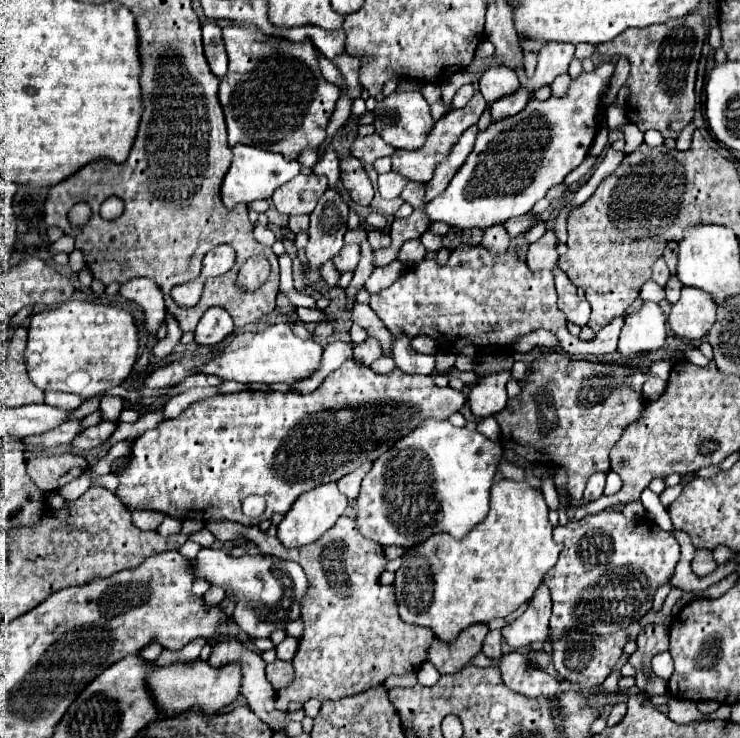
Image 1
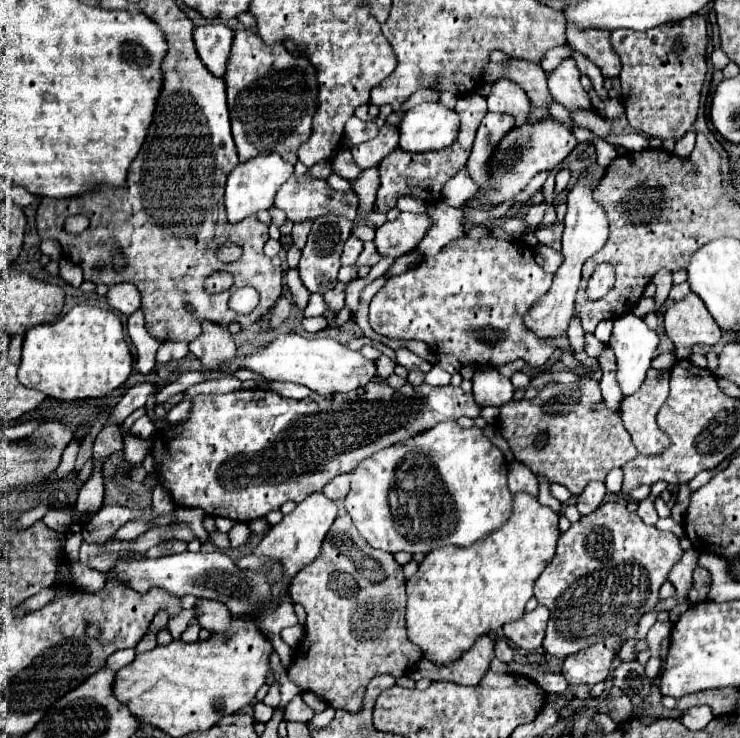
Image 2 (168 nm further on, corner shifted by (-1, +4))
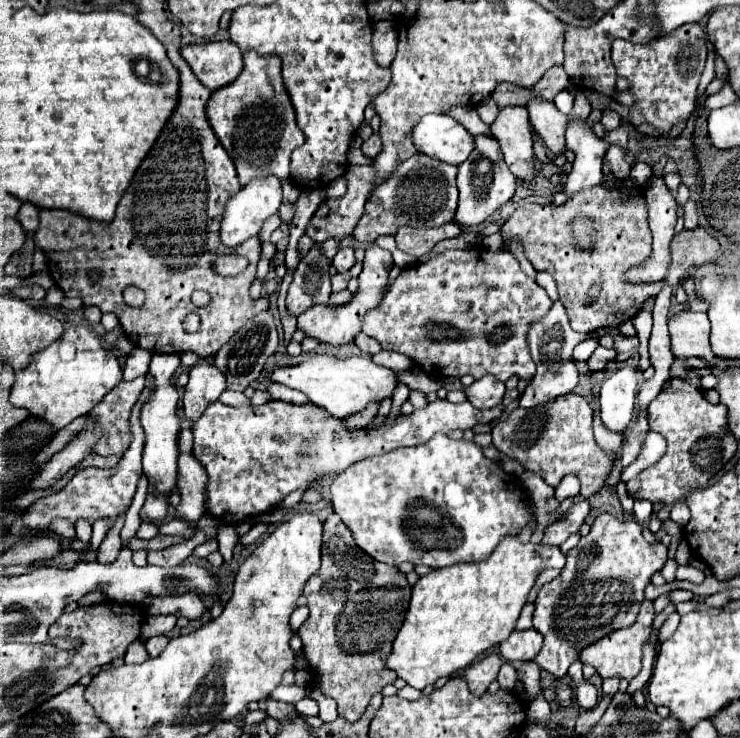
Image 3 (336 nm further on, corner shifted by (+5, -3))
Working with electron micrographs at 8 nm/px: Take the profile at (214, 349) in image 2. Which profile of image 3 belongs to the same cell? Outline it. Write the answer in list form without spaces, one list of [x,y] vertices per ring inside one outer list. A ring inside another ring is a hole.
[[[195,364],[189,370],[189,384],[183,394],[183,410],[189,420],[199,420],[207,410],[207,404],[219,400],[225,390],[225,378],[213,364]]]

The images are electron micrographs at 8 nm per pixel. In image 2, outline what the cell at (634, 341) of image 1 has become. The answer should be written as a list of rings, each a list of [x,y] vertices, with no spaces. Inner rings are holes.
[[[625,313],[621,317],[615,319],[615,327],[609,339],[611,349],[615,351],[617,357],[617,381],[621,383],[623,395],[631,395],[639,389],[639,385],[645,379],[647,369],[651,367],[651,359],[655,357],[655,351],[659,347],[659,333],[655,329],[651,329],[641,317],[637,317],[635,313]]]

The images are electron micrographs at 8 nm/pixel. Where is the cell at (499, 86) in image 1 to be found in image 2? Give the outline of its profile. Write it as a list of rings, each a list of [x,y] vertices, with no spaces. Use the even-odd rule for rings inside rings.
[[[499,79],[493,83],[491,93],[487,95],[489,111],[501,111],[511,113],[515,117],[515,125],[521,125],[527,121],[527,113],[531,109],[527,93],[509,79]]]

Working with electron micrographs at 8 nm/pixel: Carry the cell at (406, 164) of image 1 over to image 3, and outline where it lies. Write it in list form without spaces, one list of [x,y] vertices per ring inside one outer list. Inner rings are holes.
[[[411,156],[395,168],[391,178],[383,182],[371,200],[365,204],[365,214],[359,220],[353,238],[361,244],[373,244],[379,236],[395,236],[401,226],[413,228],[437,228],[451,222],[457,210],[457,166],[435,164],[435,160],[419,160]],[[399,190],[413,190],[419,196],[399,196]]]

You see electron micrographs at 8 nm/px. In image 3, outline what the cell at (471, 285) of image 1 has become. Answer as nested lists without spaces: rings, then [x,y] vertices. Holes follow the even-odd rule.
[[[473,248],[469,252],[447,250],[435,260],[401,270],[389,284],[381,306],[367,312],[363,332],[375,338],[383,350],[395,350],[409,356],[435,380],[461,378],[465,374],[471,374],[473,378],[493,374],[501,382],[511,376],[531,380],[535,362],[531,360],[531,352],[527,352],[527,328],[535,320],[541,320],[551,304],[547,292],[519,268],[519,260],[511,252],[491,252],[485,248]]]

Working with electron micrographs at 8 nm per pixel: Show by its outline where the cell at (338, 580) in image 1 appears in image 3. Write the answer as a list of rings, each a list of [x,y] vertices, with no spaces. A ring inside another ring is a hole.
[[[329,514],[323,522],[323,564],[315,576],[309,578],[305,584],[303,594],[309,598],[309,618],[307,622],[297,630],[297,634],[303,640],[303,654],[309,660],[313,668],[313,686],[321,686],[321,690],[331,696],[339,706],[339,716],[343,716],[349,722],[359,720],[359,716],[365,712],[369,700],[373,694],[381,692],[387,684],[393,684],[397,674],[393,670],[385,668],[385,660],[391,652],[391,644],[403,624],[409,598],[411,598],[411,586],[399,568],[391,568],[383,562],[373,560],[367,556],[359,546],[355,544],[349,528],[341,522],[337,514]]]

